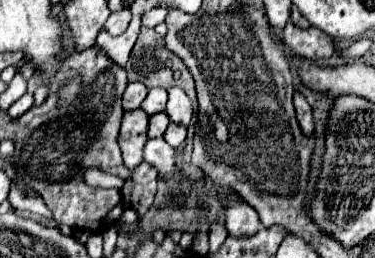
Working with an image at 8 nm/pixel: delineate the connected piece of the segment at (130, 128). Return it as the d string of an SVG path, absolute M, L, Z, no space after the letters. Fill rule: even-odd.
M142 109L126 111L118 135L118 145L124 155L124 165L134 171L142 159L142 147L148 141L148 115Z

